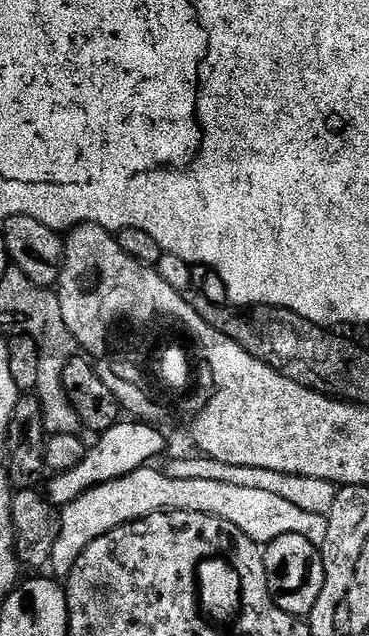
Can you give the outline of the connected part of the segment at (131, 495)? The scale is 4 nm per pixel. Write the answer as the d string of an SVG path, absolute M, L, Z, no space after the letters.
M143 467L120 479L112 479L108 483L98 485L95 489L82 493L73 503L65 506L60 513L60 528L54 544L54 557L57 560L66 561L65 563L72 563L86 550L88 543L100 539L100 535L121 525L127 525L130 521L139 521L141 517L175 509L224 519L228 523L240 527L240 531L244 531L247 541L257 541L263 547L269 545L280 535L304 535L304 539L308 539L308 543L319 547L328 539L328 523L323 514L303 511L301 507L296 507L292 503L280 499L280 495L271 495L269 491L255 491L252 487L232 487L228 483L216 483L209 479L174 479L161 468L154 468Z

